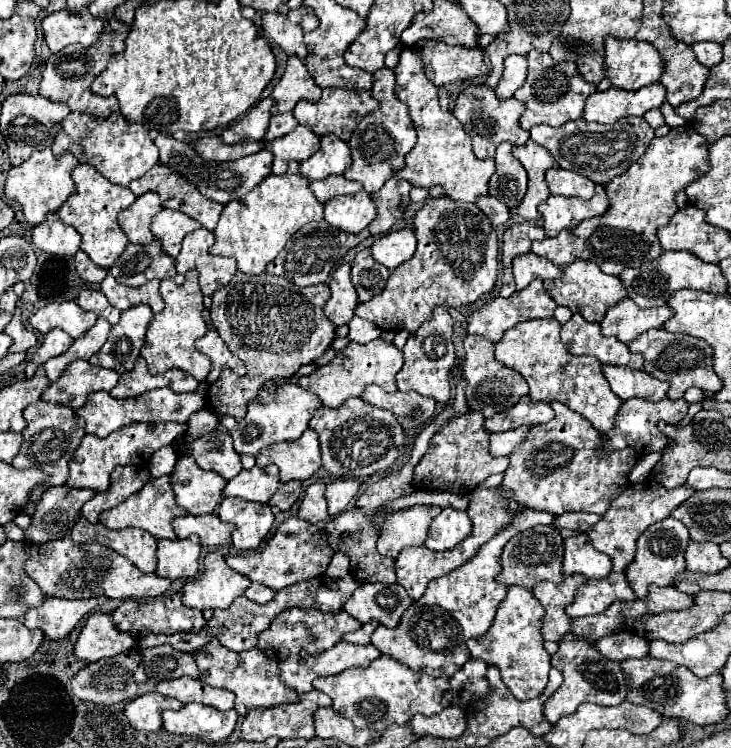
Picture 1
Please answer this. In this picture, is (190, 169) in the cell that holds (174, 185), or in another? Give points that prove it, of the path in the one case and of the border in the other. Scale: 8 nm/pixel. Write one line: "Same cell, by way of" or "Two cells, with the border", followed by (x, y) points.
Two cells, with the border (159, 163), (166, 165), (173, 173), (184, 177), (205, 197), (224, 206)

